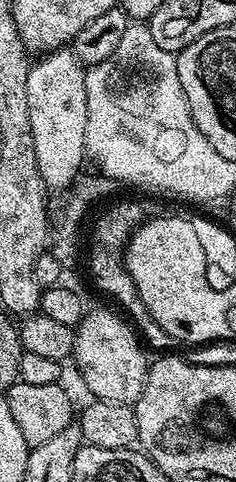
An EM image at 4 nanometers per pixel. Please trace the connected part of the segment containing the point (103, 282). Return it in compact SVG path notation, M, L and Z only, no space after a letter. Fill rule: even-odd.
M127 197L124 201L119 200L112 200L102 210L104 213L95 221L95 230L91 233L91 258L88 259L87 265L91 268L91 277L95 280L96 287L105 296L112 297L120 305L118 308L130 318L134 328L141 334L142 340L150 348L152 345L153 350L163 351L163 341L167 341L167 332L155 322L153 315L149 315L145 303L141 303L141 295L137 295L137 287L127 270L125 254L127 251L127 238L132 230L150 218L168 216L169 209L167 209L166 205L168 202L166 200L163 200L164 202L142 201L139 197Z

